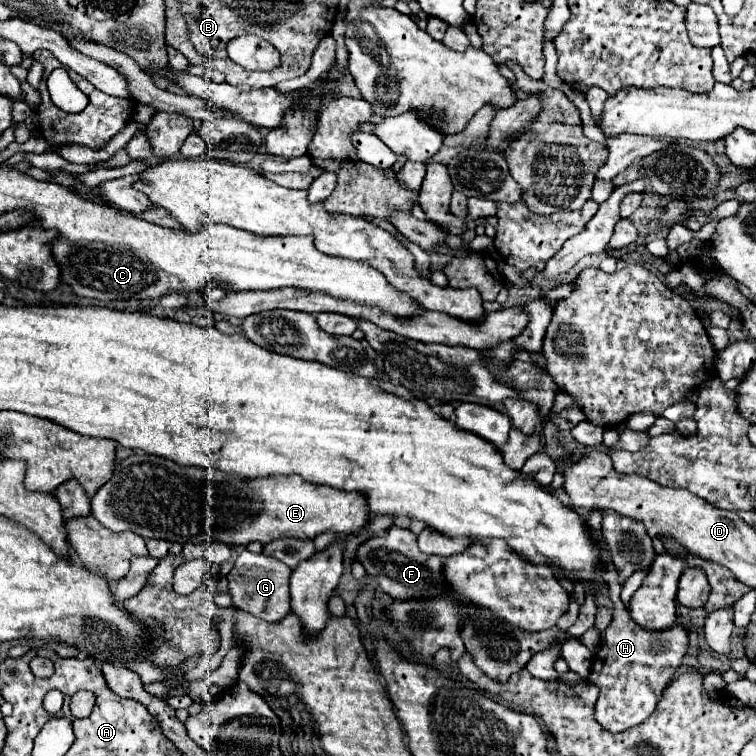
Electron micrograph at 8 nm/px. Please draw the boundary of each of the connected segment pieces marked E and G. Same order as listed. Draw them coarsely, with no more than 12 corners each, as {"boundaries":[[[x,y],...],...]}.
{"boundaries":[[[134,453],[92,497],[180,545],[352,535],[358,491]],[[242,551],[228,573],[232,605],[266,623],[290,613],[290,569]]]}

